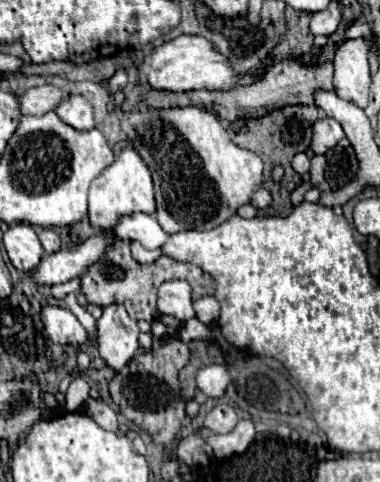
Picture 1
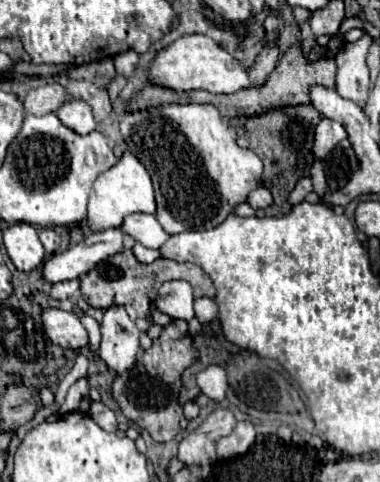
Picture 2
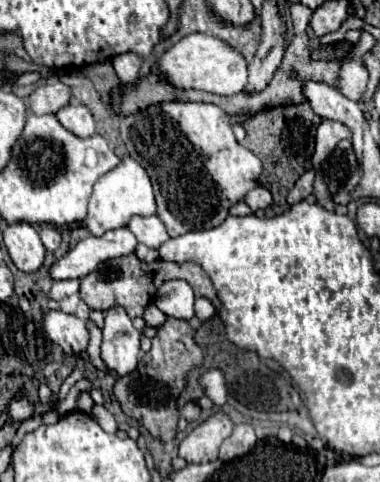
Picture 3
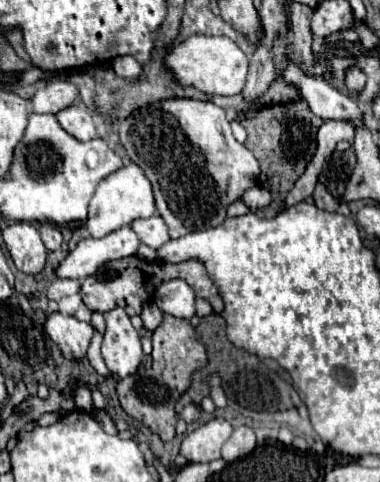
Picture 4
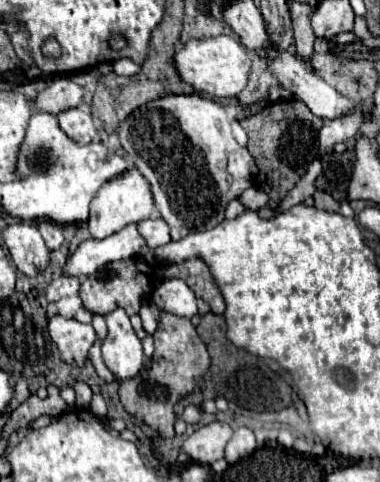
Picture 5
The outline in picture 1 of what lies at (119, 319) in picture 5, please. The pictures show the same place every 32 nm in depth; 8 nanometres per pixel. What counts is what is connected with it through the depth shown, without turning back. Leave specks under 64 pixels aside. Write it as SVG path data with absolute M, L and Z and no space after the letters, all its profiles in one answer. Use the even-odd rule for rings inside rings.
M110 304L104 308L98 320L98 352L100 358L114 370L128 366L128 360L138 352L138 326L128 316L126 308L120 304Z

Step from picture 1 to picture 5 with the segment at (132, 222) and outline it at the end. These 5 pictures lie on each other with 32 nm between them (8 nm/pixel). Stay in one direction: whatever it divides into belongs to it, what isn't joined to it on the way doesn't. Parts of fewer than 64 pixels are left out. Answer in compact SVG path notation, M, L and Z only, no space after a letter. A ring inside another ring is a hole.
M148 218L138 222L138 230L140 234L146 238L146 244L150 248L156 246L164 246L170 242L170 228L162 218Z

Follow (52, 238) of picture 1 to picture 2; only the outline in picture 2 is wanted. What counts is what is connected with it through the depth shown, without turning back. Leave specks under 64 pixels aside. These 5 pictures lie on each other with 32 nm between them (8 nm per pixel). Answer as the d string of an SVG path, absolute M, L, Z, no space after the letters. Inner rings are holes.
M42 228L40 240L42 240L46 252L50 252L50 254L54 254L58 250L58 246L60 246L60 234L54 228Z

